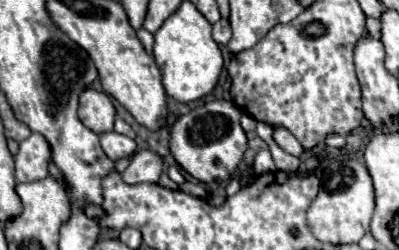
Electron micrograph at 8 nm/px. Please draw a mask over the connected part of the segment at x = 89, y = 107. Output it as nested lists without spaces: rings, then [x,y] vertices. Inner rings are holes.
[[[90,87],[82,91],[78,117],[88,129],[92,129],[94,133],[110,131],[114,123],[114,115],[116,115],[116,109],[106,93]]]

